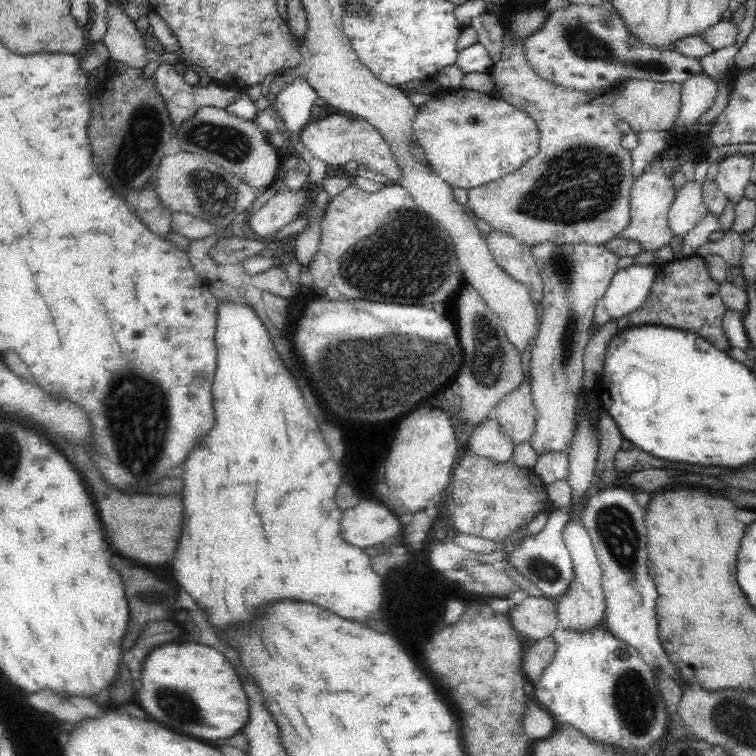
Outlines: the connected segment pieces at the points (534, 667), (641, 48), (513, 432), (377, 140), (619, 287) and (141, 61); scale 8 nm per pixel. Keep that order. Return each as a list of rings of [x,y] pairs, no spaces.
[[[548,636],[528,648],[525,648],[523,661],[521,662],[521,672],[524,679],[528,679],[532,685],[535,685],[544,669],[550,664],[553,659],[553,638]]]
[[[572,4],[569,9],[560,9],[549,15],[545,25],[532,36],[524,38],[526,41],[526,57],[534,71],[562,87],[570,87],[577,91],[616,86],[620,80],[652,80],[654,82],[674,82],[682,84],[694,74],[701,71],[700,63],[696,58],[682,56],[673,50],[664,50],[654,47],[647,42],[637,44],[628,43],[628,27],[618,15],[608,12],[597,6],[586,6],[585,4]]]
[[[531,349],[520,359],[523,382],[515,391],[503,396],[492,410],[492,415],[500,423],[504,434],[512,441],[512,445],[529,442],[535,431],[536,411],[529,385],[530,359]]]
[[[342,113],[318,119],[314,123],[305,125],[296,137],[314,157],[324,160],[327,164],[353,163],[356,166],[364,166],[368,170],[384,173],[391,184],[396,184],[399,179],[400,171],[388,145],[374,127],[359,117],[355,123],[350,123]]]
[[[633,263],[617,269],[604,296],[596,304],[595,326],[600,328],[610,320],[618,320],[643,308],[656,275],[657,268],[653,263]]]
[[[117,2],[112,4],[117,5],[108,4],[109,27],[102,40],[108,49],[109,58],[128,68],[144,70],[150,64],[152,50],[126,14],[124,5]]]

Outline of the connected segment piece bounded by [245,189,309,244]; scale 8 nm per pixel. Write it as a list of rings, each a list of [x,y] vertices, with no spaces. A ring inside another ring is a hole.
[[[282,189],[248,218],[245,224],[260,241],[269,244],[275,234],[299,217],[298,212],[306,210],[304,203],[306,204],[308,199],[308,195],[303,191],[287,192]]]

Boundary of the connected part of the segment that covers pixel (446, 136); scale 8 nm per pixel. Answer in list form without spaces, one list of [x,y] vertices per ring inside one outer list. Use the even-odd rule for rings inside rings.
[[[456,90],[450,92],[450,98],[452,100],[446,96],[432,96],[432,100],[430,97],[423,107],[418,107],[413,120],[413,133],[432,170],[454,189],[468,190],[502,178],[516,172],[525,160],[536,154],[539,134],[535,122],[528,115],[510,107],[496,95]]]

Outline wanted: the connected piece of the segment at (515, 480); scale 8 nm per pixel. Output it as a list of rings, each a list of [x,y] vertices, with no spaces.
[[[469,450],[452,471],[451,479],[449,480],[449,493],[452,496],[452,504],[454,504],[454,510],[449,514],[452,516],[454,528],[458,530],[458,533],[463,532],[472,536],[479,536],[483,540],[491,540],[492,542],[504,540],[522,522],[530,519],[532,521],[539,512],[550,506],[545,486],[533,473],[532,468],[518,467],[512,458],[500,463],[478,456],[478,454]]]

